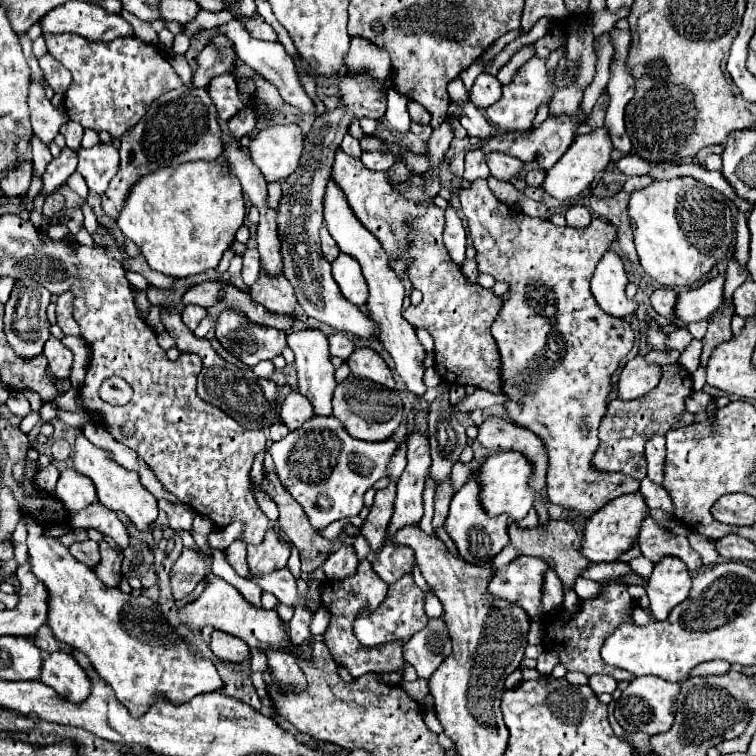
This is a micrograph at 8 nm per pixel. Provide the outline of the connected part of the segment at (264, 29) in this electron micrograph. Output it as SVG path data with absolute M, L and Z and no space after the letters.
M258 13L252 15L252 17L238 17L238 19L244 23L244 27L248 29L248 33L250 33L252 37L262 39L262 41L276 41L274 29L272 29Z

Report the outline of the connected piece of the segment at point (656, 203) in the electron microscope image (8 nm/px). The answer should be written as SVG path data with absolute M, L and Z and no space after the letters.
M692 177L654 181L652 185L640 189L640 191L634 191L630 197L628 213L630 213L636 253L640 257L642 269L668 289L692 287L698 281L702 281L718 261L726 259L730 247L736 241L732 213L724 201L724 195Z

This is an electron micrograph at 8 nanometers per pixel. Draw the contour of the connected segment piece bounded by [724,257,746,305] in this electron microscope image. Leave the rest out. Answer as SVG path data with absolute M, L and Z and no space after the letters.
M734 257L728 259L728 271L726 271L726 287L724 287L724 301L730 305L732 303L732 295L736 291L738 285L742 285L746 281L746 275L740 273L740 267L736 263Z

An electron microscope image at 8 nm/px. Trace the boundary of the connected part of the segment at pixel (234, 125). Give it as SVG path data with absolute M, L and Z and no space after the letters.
M246 107L240 113L236 113L236 117L232 117L228 121L228 129L230 129L232 137L236 137L236 139L242 139L244 135L250 135L256 129L256 119L254 119L252 111Z

